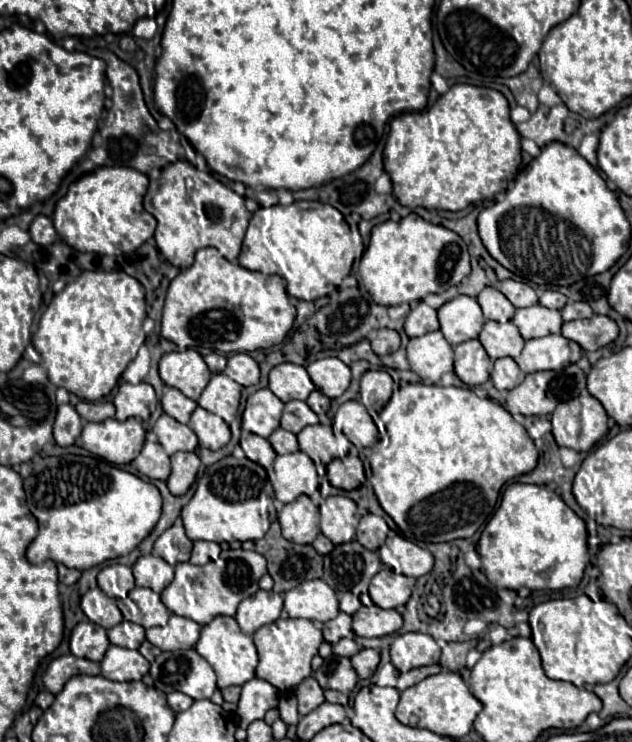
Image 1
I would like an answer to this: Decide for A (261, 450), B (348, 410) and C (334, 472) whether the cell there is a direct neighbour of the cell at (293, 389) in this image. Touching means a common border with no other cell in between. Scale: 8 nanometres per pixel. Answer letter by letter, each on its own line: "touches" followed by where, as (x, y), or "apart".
A: apart
B: apart
C: apart

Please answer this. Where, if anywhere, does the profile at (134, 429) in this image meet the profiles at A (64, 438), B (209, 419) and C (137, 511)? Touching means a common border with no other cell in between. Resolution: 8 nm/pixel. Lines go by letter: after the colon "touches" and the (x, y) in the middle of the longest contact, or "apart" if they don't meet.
A: touches (81, 433)
B: apart
C: touches (104, 459)

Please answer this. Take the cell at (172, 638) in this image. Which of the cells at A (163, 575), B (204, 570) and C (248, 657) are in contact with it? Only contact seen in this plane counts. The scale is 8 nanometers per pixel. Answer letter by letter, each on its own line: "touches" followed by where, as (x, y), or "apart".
A: apart
B: touches (187, 617)
C: touches (198, 638)

